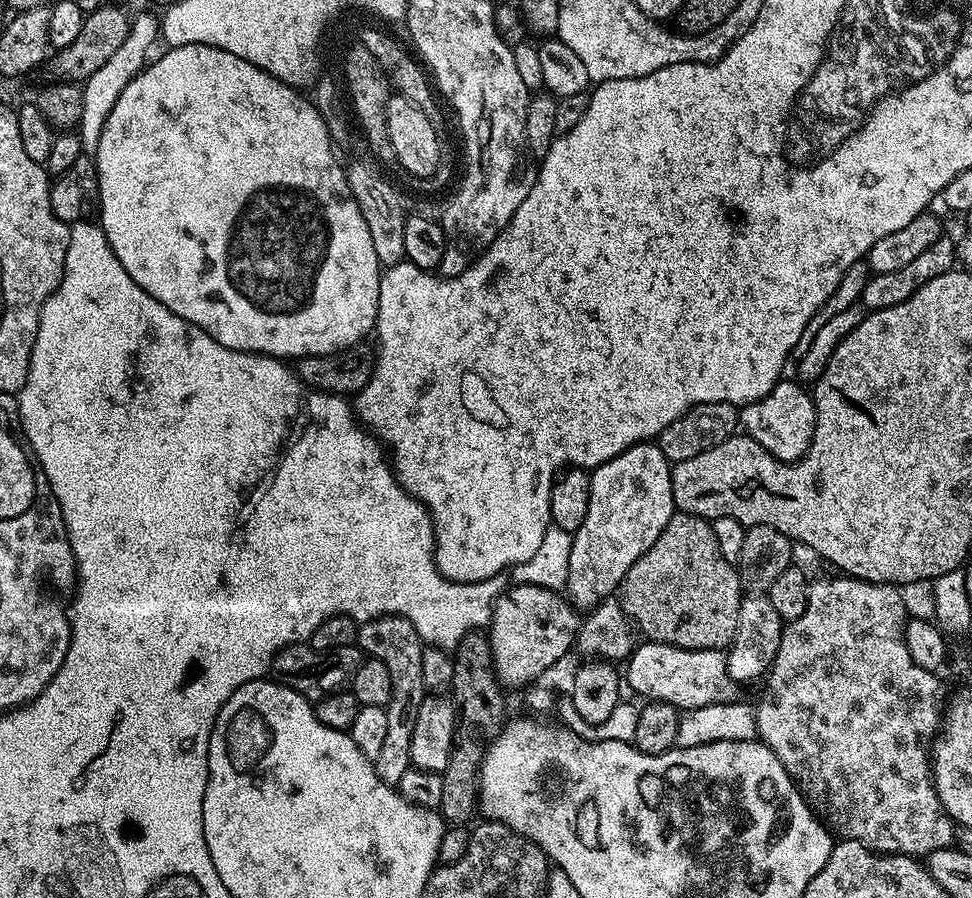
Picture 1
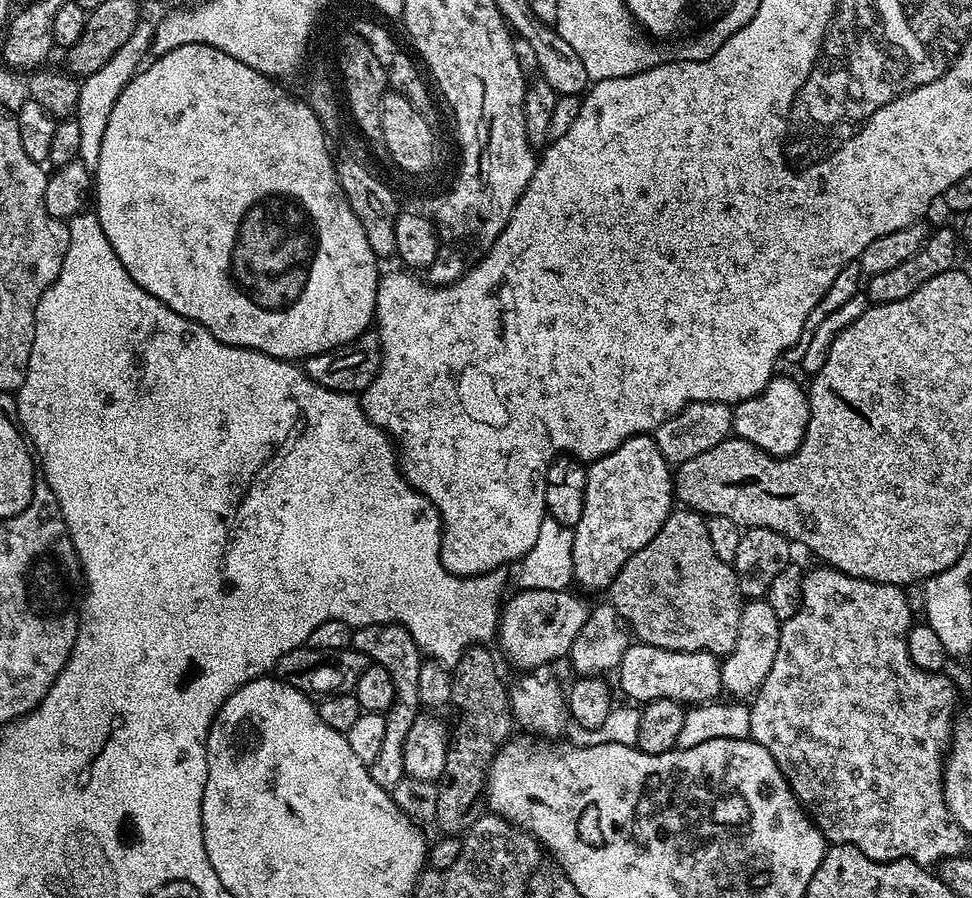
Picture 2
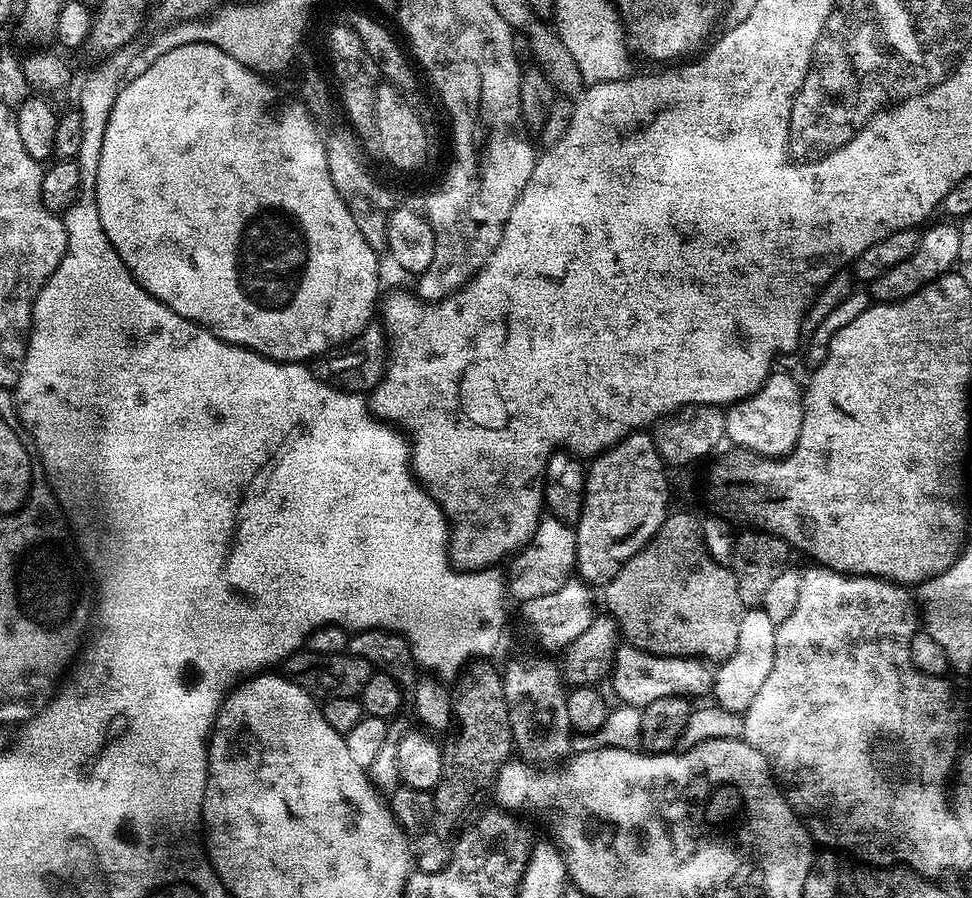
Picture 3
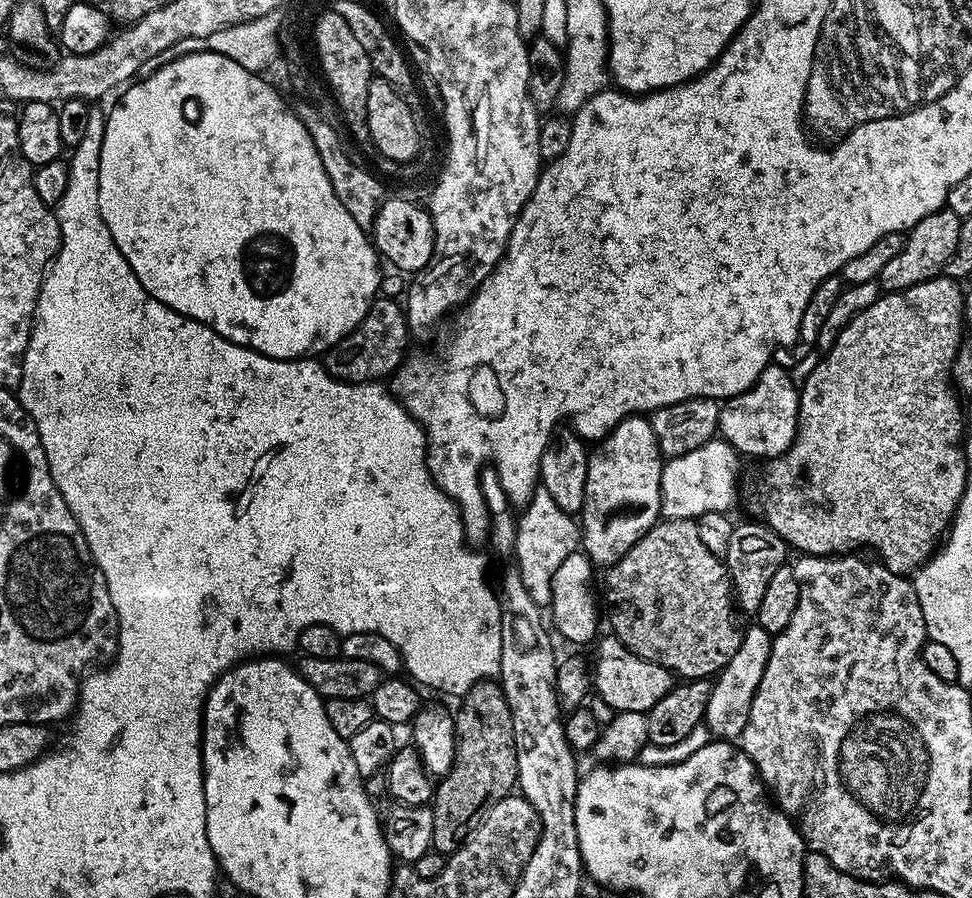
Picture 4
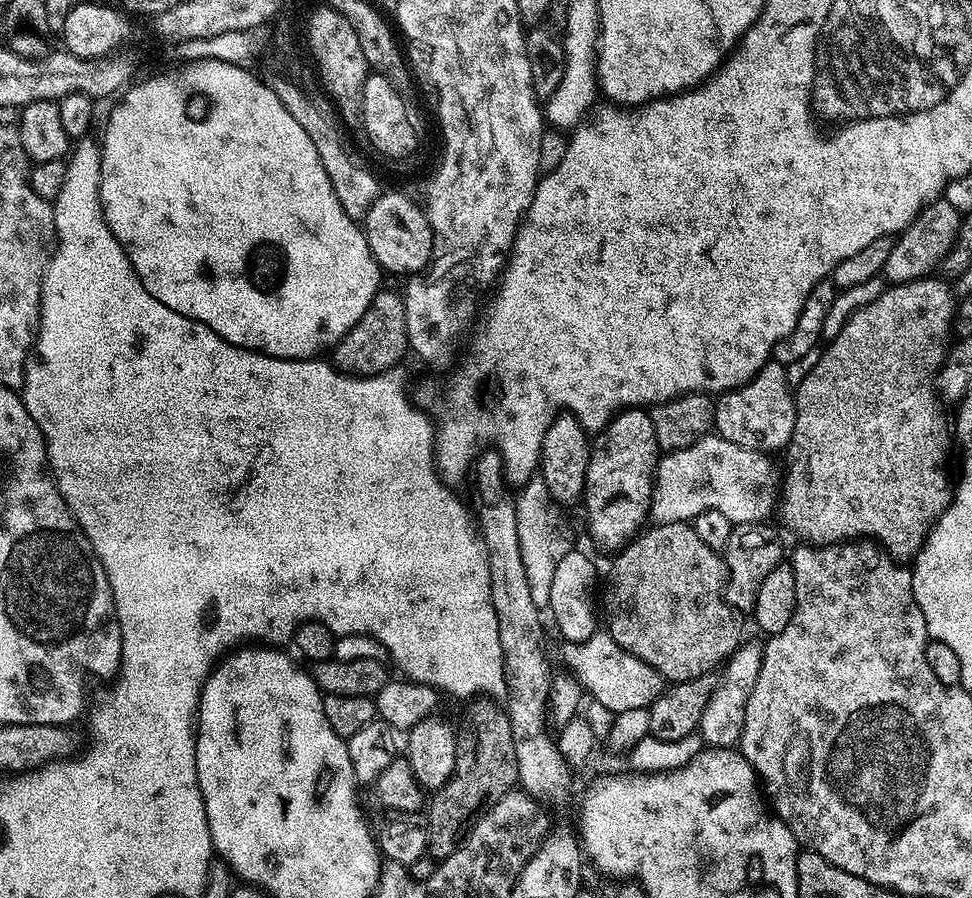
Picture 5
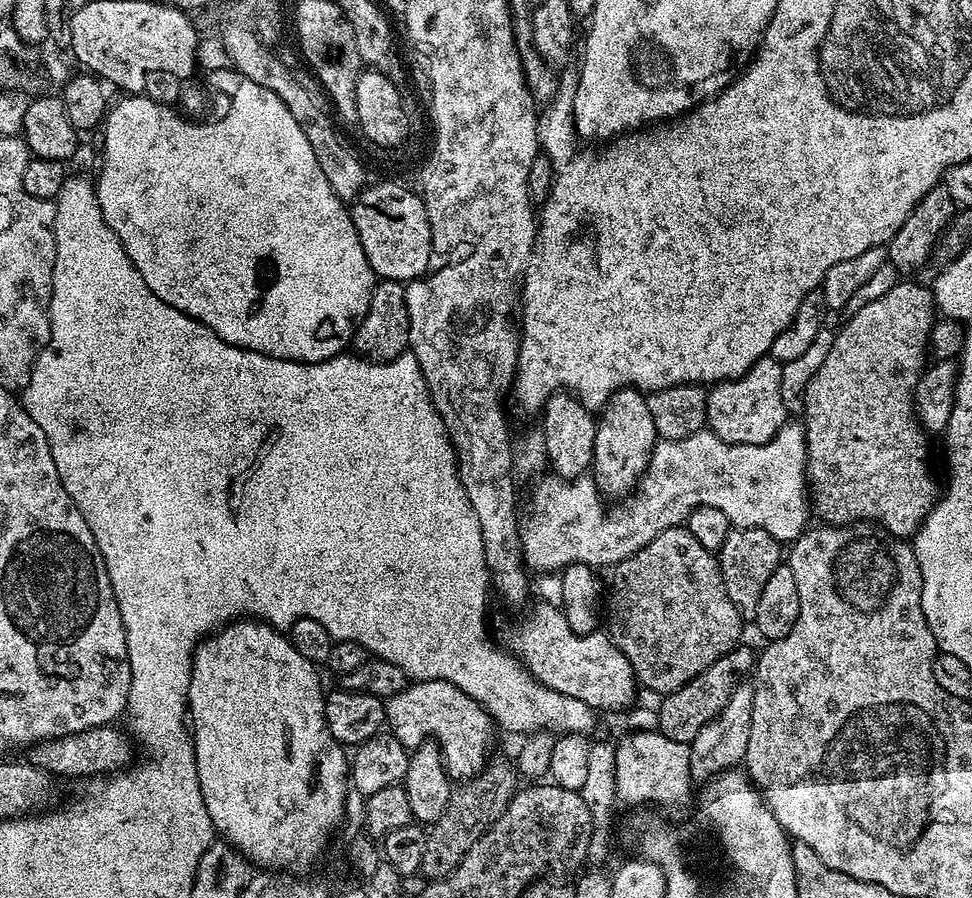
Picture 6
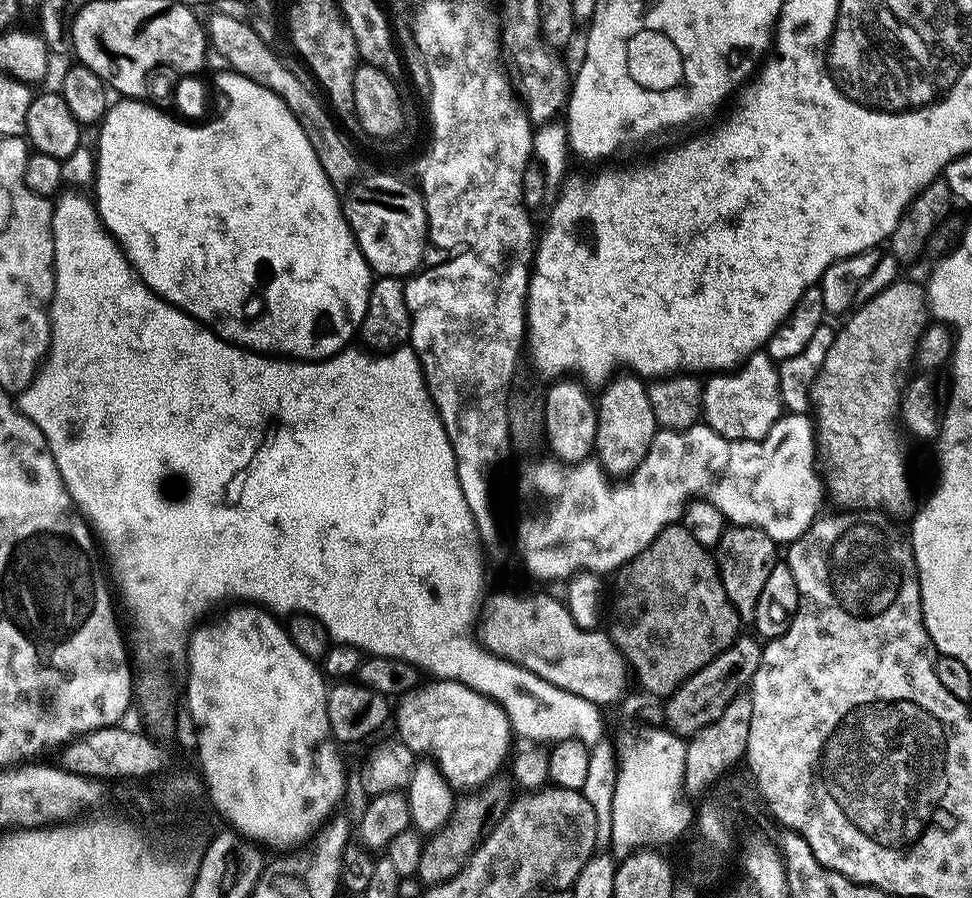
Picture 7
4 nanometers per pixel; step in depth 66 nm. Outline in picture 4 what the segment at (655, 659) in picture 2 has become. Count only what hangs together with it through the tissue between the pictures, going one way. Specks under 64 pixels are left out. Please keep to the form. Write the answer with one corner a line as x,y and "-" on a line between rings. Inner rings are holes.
608,634
597,643
594,672
592,668
592,684
601,698
612,707
613,711
638,711
647,714
654,702
662,698
674,687
674,677
662,666
654,662
646,662
646,658
635,655
615,636

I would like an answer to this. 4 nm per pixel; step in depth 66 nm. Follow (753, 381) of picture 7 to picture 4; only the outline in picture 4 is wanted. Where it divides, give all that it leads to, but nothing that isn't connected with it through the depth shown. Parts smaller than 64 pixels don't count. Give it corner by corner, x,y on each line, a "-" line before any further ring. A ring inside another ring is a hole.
779,362
767,364
758,374
752,388
748,388
742,394
730,396
723,401
720,409
719,435
740,453
741,457
764,456
763,458
775,458
784,455
796,437
796,425
800,423
800,394
798,385
792,380
791,371
785,369

